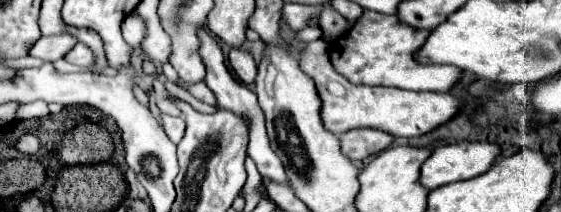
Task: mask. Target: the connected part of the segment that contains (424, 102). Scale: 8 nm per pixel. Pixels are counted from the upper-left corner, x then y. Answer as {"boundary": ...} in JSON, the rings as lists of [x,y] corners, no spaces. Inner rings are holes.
{"boundary":[[[323,39],[307,43],[303,49],[303,55],[299,57],[299,63],[301,63],[301,69],[319,85],[317,89],[323,99],[321,117],[325,127],[335,135],[341,135],[347,129],[371,127],[371,129],[383,129],[395,137],[419,137],[451,121],[465,105],[463,99],[451,93],[355,85],[335,71],[335,67],[329,61],[329,45]]]}

